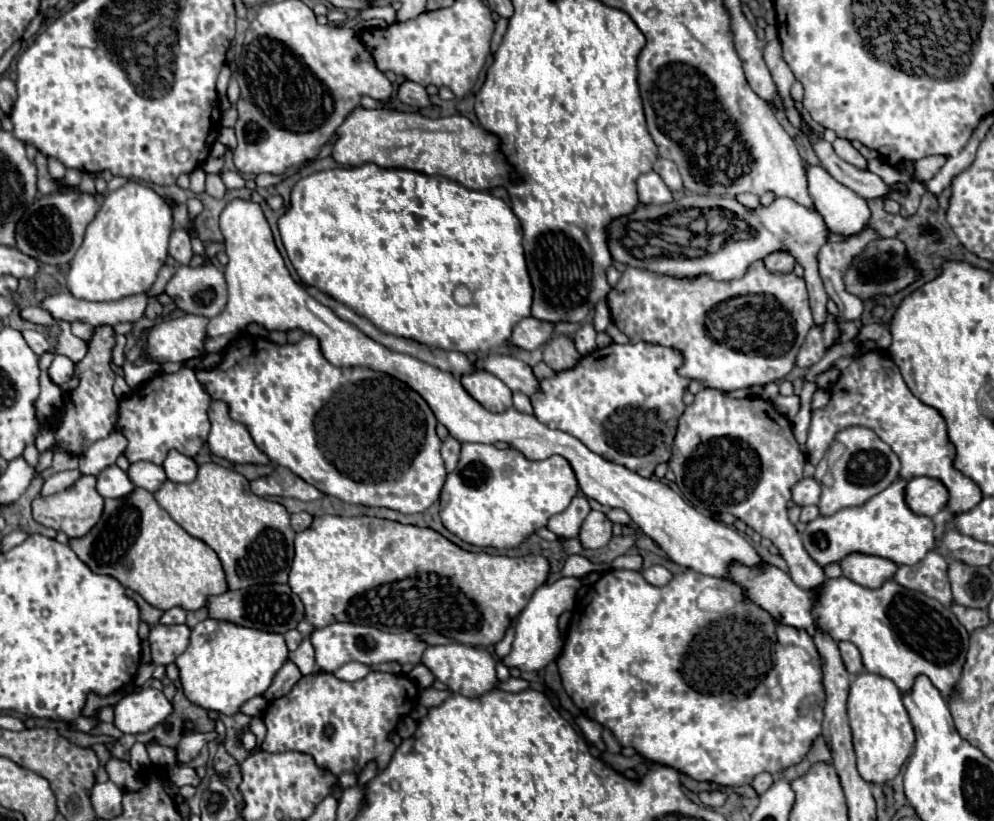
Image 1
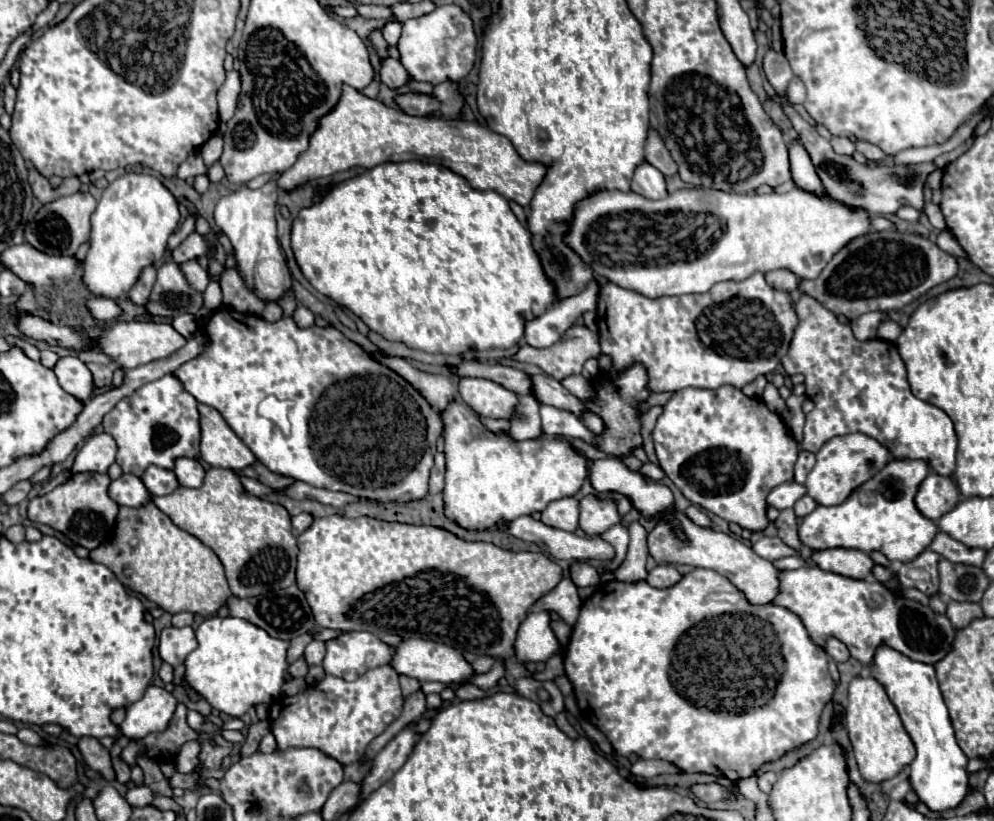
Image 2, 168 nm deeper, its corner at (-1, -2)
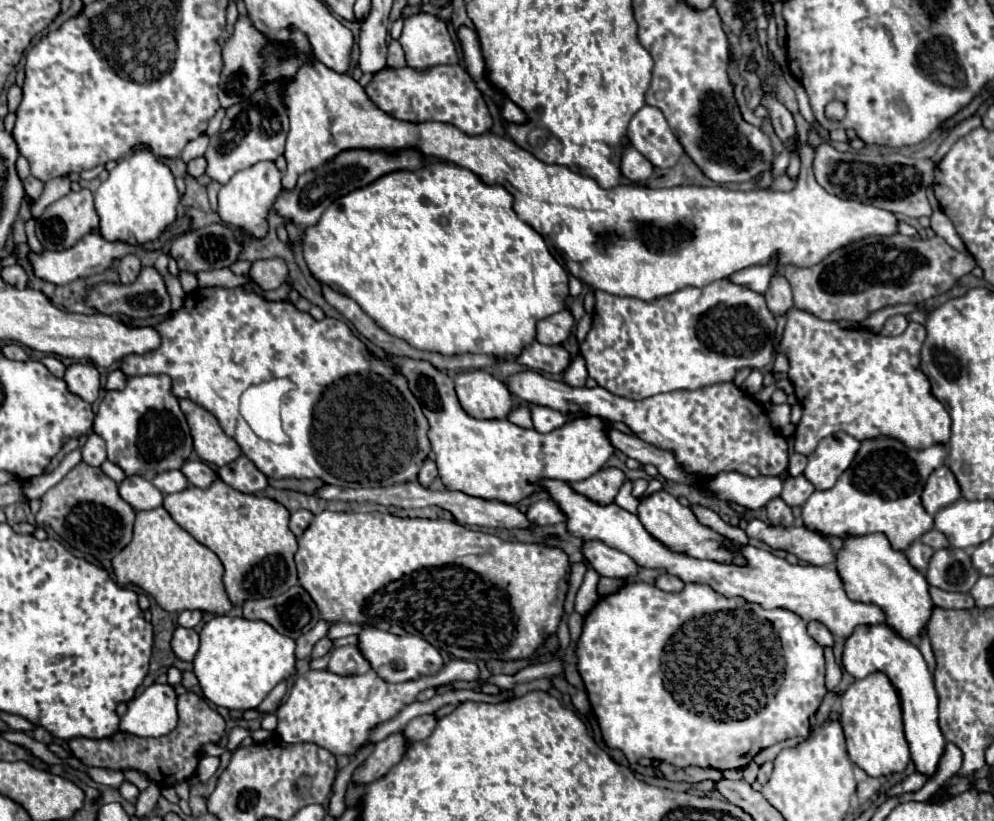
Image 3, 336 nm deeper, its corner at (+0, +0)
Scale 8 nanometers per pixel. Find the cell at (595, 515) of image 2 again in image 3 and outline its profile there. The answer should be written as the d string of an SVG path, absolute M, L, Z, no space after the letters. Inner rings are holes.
M612 467L612 469L602 469L584 481L572 483L570 487L576 493L588 497L590 501L596 501L598 505L610 505L616 493L620 491L622 483L624 483L624 473Z

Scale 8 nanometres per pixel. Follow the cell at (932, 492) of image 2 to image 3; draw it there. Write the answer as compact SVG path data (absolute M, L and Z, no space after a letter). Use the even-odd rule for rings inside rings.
M942 465L938 467L926 481L924 493L922 493L922 505L930 515L936 515L942 507L952 505L960 499L960 487L954 477L954 473Z

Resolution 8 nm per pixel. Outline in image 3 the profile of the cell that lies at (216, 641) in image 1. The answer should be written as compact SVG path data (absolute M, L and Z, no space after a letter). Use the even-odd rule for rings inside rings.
M214 617L200 631L194 675L208 701L226 709L256 709L260 701L286 677L294 675L294 641L276 633L264 621L244 617Z

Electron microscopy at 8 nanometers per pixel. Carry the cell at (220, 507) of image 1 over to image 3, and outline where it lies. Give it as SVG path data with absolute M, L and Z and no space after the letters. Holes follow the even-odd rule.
M216 477L206 489L190 485L184 491L166 495L162 505L184 531L220 557L232 605L242 605L248 599L276 597L298 583L294 563L298 543L288 527L290 513L278 501L240 493Z

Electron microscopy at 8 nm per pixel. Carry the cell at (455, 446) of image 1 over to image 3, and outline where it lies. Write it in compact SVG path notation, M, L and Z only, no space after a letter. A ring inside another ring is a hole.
M426 459L424 465L422 465L422 469L420 469L420 473L418 473L418 483L420 483L422 487L430 487L430 483L432 483L436 477L438 477L436 463L430 461L430 459Z

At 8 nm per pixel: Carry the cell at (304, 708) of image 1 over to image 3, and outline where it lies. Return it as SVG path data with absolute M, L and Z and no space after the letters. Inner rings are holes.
M452 659L446 667L432 677L420 677L404 683L386 683L378 677L376 671L368 671L364 675L348 675L340 677L330 671L308 671L300 675L290 691L286 703L282 703L276 711L278 727L276 733L286 743L316 743L328 749L334 755L354 757L356 751L366 743L376 725L390 721L400 713L402 707L416 701L416 695L428 687L438 687L452 681L474 681L480 677L480 669L472 661Z

